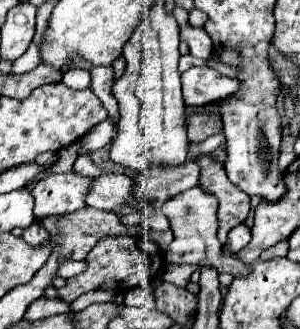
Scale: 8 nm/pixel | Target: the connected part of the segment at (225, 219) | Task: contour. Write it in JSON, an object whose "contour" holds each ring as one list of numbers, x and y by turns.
{"contour":[[198,153,196,161,200,165,198,185,218,199,218,239,224,243,228,231,246,221,250,213,250,197,228,181,224,165,214,161,208,153]]}

